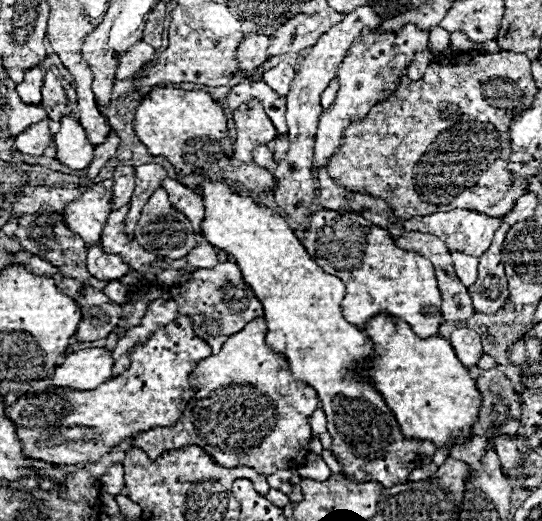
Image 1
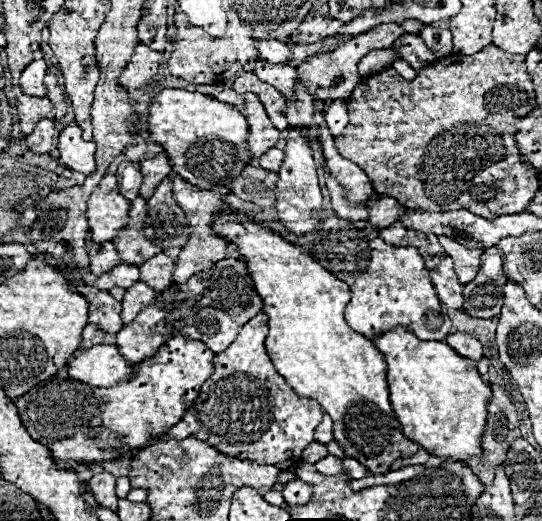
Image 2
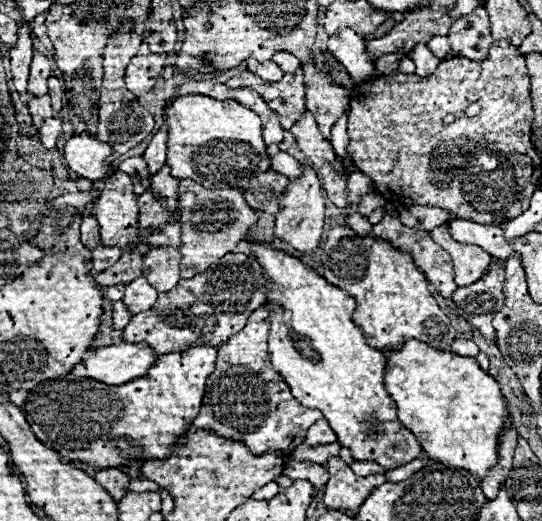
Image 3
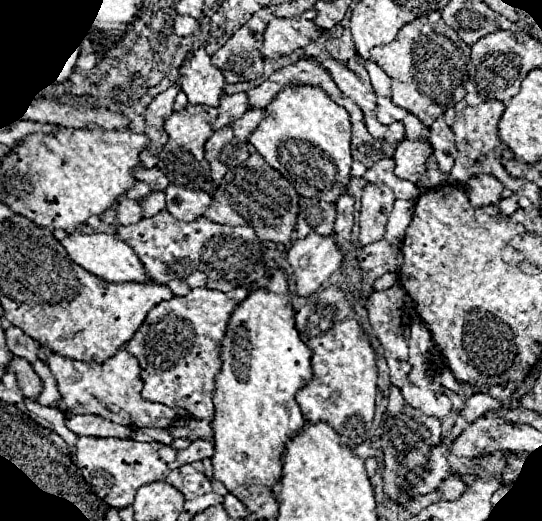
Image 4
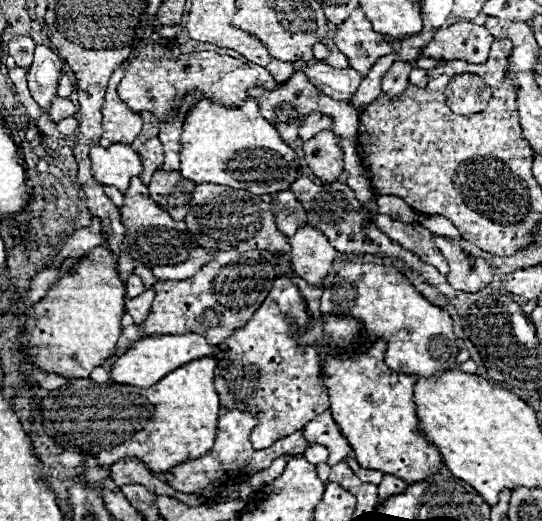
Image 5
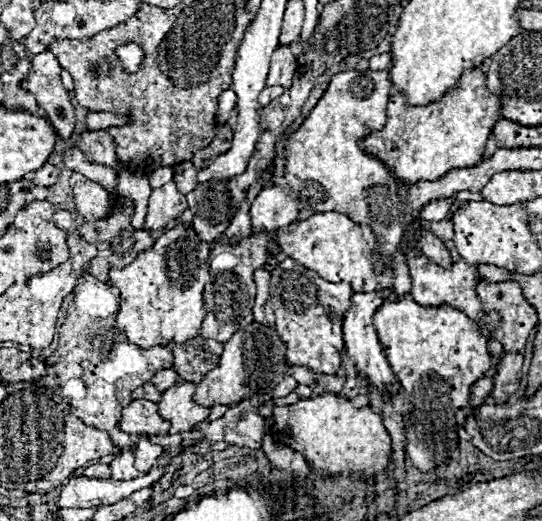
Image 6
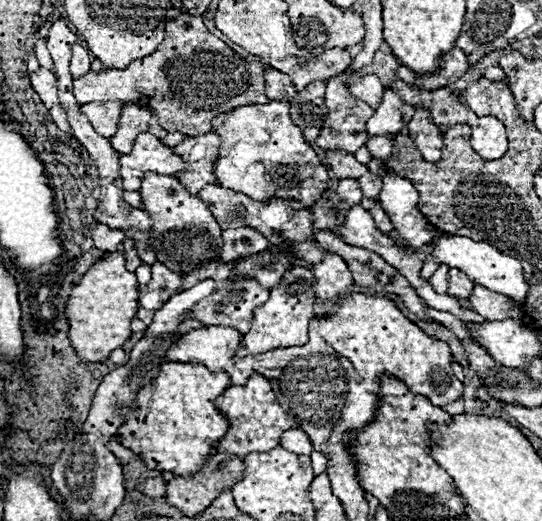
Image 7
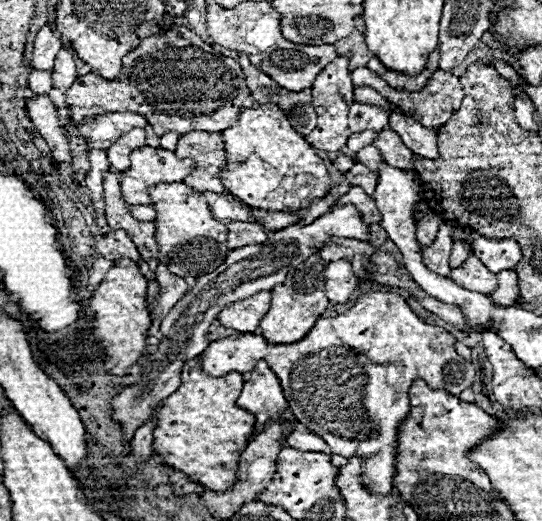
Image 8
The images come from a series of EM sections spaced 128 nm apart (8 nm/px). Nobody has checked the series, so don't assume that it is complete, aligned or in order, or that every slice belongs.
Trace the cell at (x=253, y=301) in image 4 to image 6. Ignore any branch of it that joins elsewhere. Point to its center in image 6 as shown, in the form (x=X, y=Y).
(x=420, y=142)

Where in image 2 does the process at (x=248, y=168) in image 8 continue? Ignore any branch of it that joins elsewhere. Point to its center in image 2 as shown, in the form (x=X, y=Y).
(x=206, y=140)

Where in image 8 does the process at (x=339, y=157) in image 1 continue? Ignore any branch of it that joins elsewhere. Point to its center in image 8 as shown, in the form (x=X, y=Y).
(x=503, y=181)

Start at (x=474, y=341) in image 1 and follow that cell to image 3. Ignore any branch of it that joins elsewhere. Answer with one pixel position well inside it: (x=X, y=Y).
(x=469, y=349)

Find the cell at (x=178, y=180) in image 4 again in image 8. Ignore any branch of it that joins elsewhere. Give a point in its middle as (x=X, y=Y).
(x=190, y=242)

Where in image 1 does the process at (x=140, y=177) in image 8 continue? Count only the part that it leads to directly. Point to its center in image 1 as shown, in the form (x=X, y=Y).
(x=74, y=151)

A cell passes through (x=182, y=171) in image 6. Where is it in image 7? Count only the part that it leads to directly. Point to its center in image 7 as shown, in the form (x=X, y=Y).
(x=349, y=190)

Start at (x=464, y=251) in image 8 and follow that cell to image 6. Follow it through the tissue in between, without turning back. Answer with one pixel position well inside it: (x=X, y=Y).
(x=282, y=68)

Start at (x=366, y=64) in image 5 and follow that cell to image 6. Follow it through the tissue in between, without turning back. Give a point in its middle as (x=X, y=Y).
(x=48, y=174)

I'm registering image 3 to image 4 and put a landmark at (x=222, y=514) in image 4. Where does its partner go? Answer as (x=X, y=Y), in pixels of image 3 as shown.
(x=390, y=490)

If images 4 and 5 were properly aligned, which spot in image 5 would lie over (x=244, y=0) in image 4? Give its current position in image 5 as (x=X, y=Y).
(x=88, y=72)

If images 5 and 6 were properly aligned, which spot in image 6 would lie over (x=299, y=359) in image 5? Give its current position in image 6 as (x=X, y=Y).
(x=369, y=230)

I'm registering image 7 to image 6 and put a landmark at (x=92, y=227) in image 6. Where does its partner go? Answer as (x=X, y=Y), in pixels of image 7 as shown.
(x=323, y=86)

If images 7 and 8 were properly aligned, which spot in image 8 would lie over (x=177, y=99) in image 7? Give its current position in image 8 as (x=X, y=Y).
(x=164, y=107)

